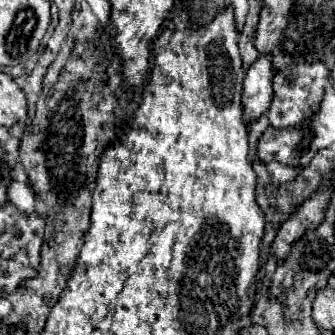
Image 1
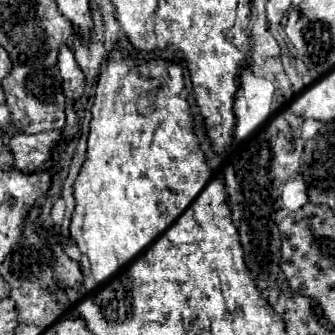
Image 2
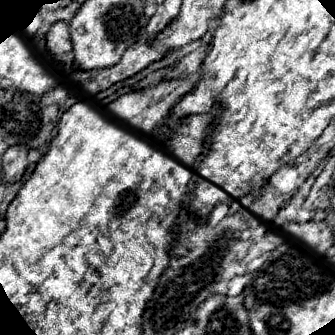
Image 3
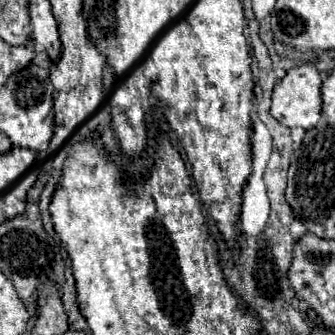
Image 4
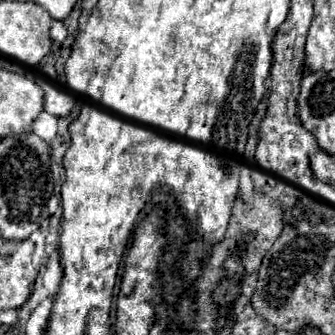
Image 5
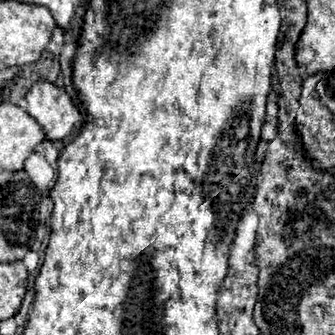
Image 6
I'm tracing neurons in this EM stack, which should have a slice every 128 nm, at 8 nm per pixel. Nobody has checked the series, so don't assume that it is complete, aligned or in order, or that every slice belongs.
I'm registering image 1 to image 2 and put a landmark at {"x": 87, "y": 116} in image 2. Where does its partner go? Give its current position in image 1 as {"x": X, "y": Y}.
{"x": 252, "y": 111}

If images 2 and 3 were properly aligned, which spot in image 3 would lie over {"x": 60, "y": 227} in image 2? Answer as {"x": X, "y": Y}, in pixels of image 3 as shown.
{"x": 66, "y": 107}

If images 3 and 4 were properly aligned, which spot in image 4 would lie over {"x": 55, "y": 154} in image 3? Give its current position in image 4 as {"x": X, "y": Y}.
{"x": 73, "y": 247}

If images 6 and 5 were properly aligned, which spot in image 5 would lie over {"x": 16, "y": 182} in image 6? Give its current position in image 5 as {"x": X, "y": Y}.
{"x": 31, "y": 158}

